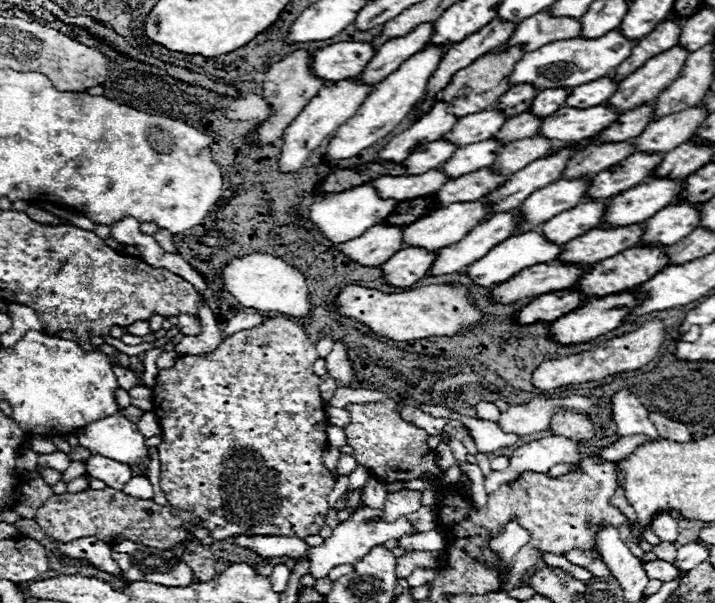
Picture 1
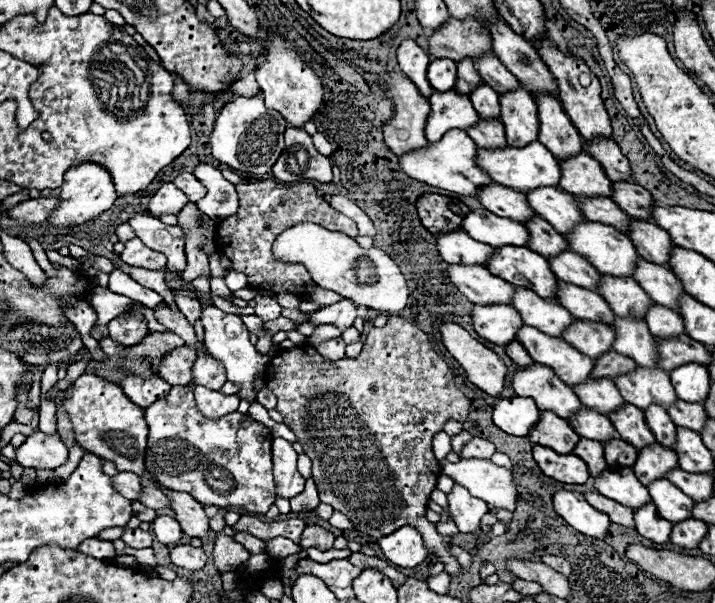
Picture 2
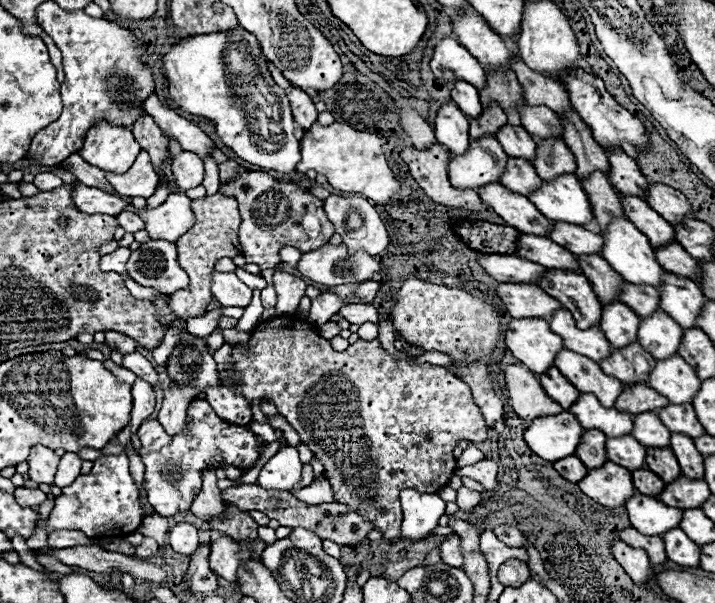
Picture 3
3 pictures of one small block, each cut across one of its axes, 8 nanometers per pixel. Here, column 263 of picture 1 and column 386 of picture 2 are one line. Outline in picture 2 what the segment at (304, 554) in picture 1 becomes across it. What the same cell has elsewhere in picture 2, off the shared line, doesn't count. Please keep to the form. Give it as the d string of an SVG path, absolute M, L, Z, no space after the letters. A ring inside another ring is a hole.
M402 526L400 530L380 538L378 544L386 558L402 568L414 568L428 558L422 534L414 526Z

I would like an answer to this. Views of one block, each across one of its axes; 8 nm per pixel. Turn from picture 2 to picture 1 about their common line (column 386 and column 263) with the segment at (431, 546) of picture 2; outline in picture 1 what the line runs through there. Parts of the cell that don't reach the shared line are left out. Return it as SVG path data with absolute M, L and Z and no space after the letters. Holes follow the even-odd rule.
M268 318L264 324L242 330L226 340L222 340L220 348L206 356L182 356L176 360L176 364L168 370L162 370L156 378L156 384L152 388L152 402L156 408L158 424L164 434L164 442L158 446L160 454L160 488L166 494L168 502L172 506L178 506L180 510L190 510L200 518L200 524L210 532L214 540L226 540L230 536L246 534L286 534L292 538L306 538L310 534L318 534L320 528L326 524L326 512L328 512L328 494L334 488L332 476L322 466L322 452L328 446L326 436L326 414L324 404L318 392L320 378L312 372L312 364L318 358L314 344L310 338L302 332L300 326L286 318Z

